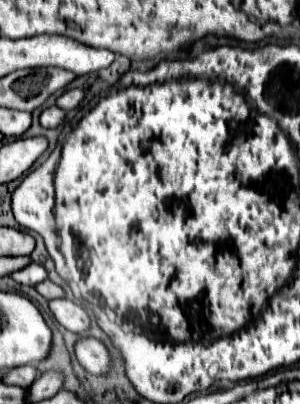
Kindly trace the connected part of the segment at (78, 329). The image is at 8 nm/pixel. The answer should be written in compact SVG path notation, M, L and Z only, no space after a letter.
M68 298L50 300L50 312L56 318L56 322L70 332L84 334L90 326L90 316L86 314L86 310Z

